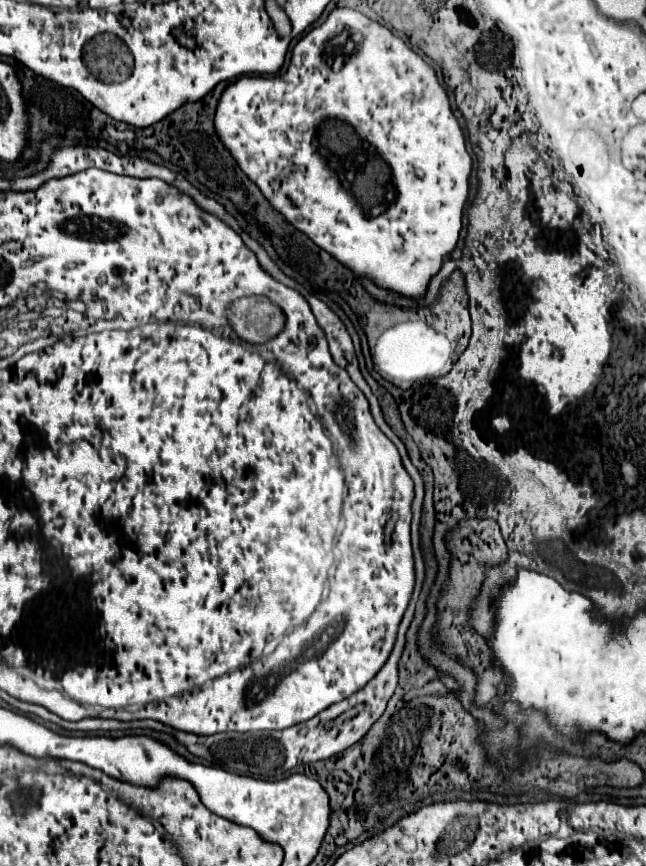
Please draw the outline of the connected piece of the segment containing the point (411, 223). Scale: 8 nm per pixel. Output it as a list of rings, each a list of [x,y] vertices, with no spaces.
[[[334,8],[322,26],[316,26],[296,42],[288,70],[284,74],[244,76],[238,82],[232,82],[224,88],[214,114],[214,130],[222,146],[230,150],[240,170],[260,188],[260,192],[266,196],[272,208],[278,210],[294,228],[304,232],[316,246],[332,254],[348,270],[352,270],[356,278],[366,276],[376,286],[412,300],[420,300],[426,296],[430,278],[438,274],[444,258],[456,248],[464,206],[468,202],[470,192],[472,158],[466,150],[462,128],[456,116],[452,114],[450,98],[444,86],[438,82],[432,64],[418,56],[402,38],[394,36],[386,26],[382,26],[376,20],[368,20],[364,14],[352,8]]]

